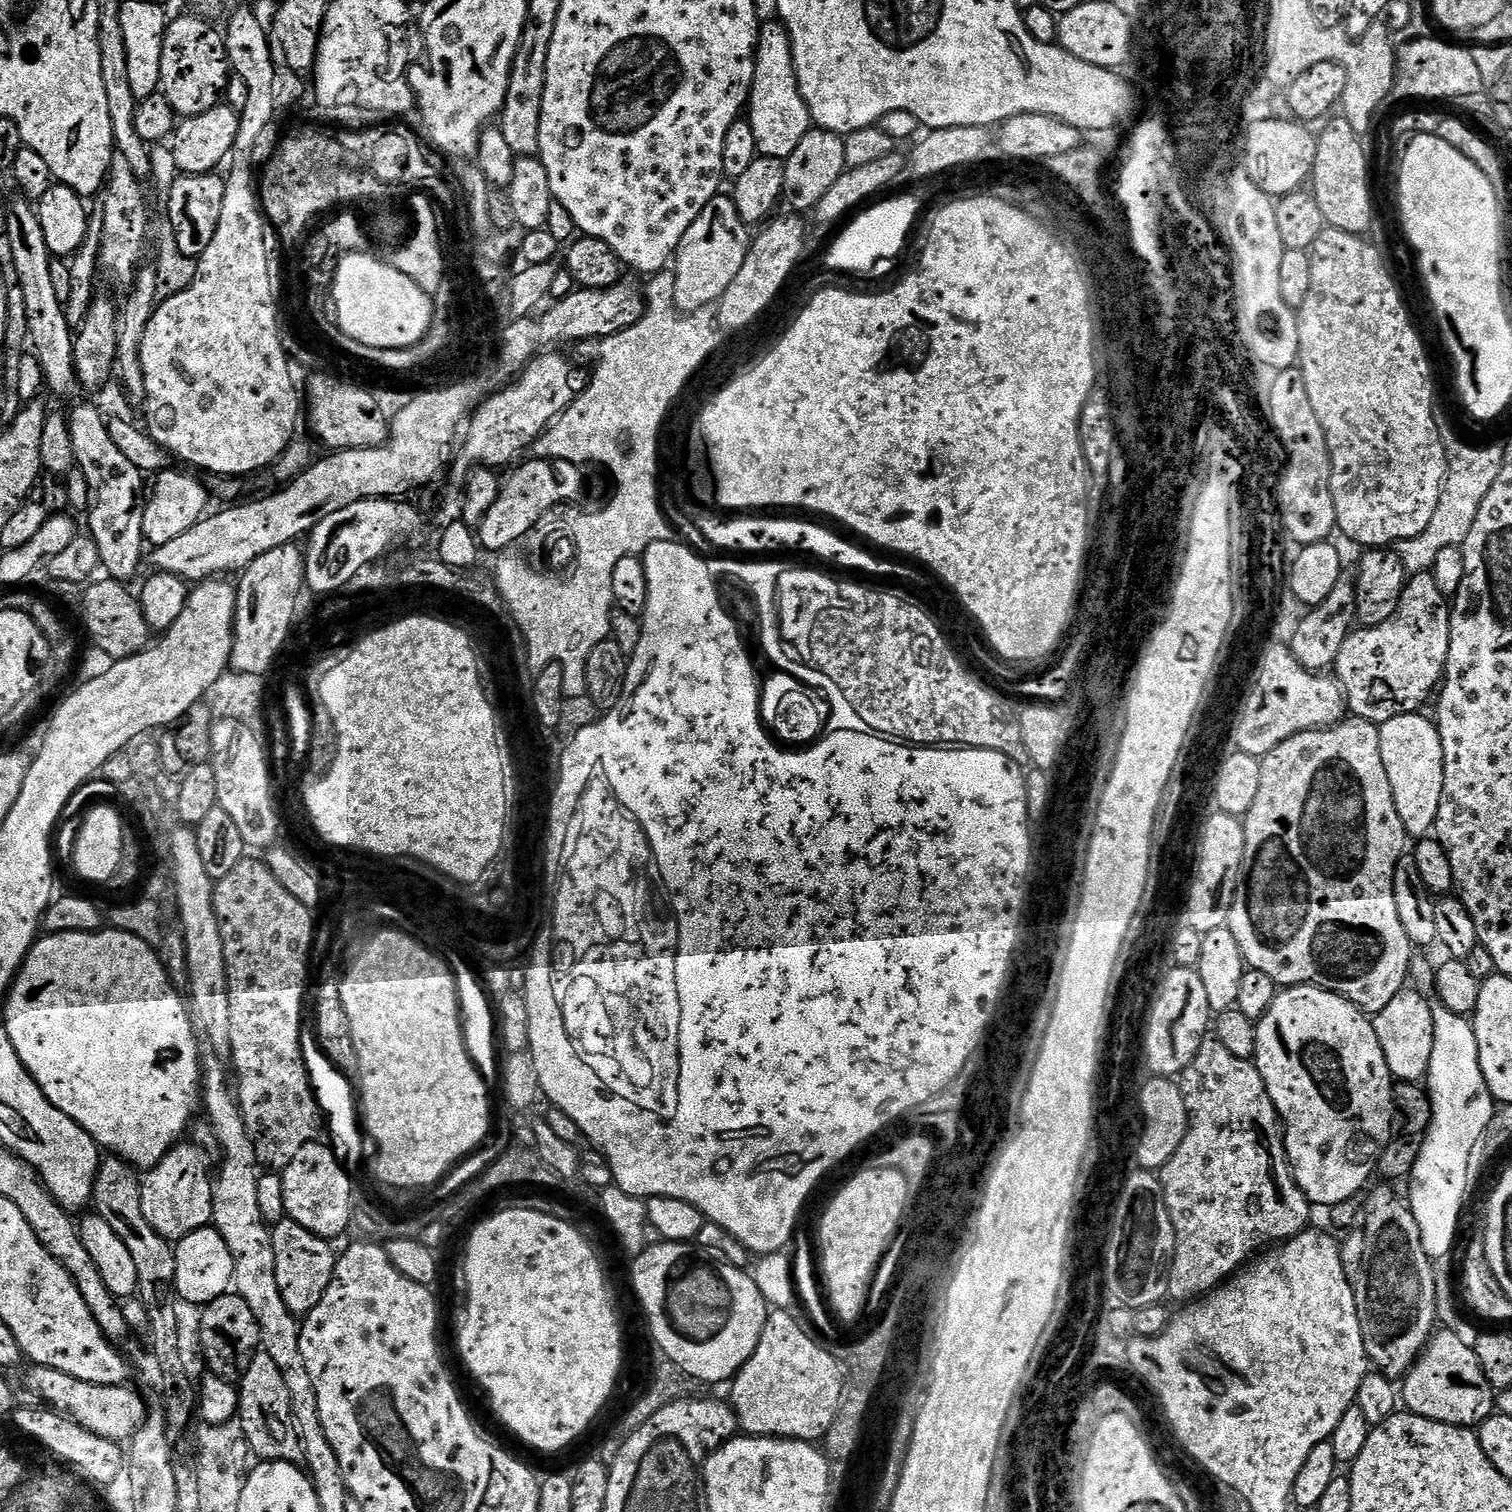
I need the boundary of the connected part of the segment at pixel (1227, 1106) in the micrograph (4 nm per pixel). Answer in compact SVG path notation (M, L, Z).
M1206 1038L1178 1083L1186 1098L1188 1133L1174 1158L1159 1169L1158 1175L1176 1231L1176 1253L1170 1270L1168 1296L1184 1300L1180 1302L1192 1302L1220 1287L1257 1250L1305 1231L1314 1208L1308 1203L1306 1194L1302 1194L1292 1167L1288 1165L1280 1115L1276 1113L1266 1082L1252 1060L1234 1058L1222 1042Z

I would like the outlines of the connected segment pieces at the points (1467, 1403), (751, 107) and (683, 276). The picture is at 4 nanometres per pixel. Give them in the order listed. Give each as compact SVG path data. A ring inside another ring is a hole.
M1440 1330L1402 1380L1402 1404L1409 1412L1434 1422L1475 1429L1494 1414L1496 1393L1478 1362L1478 1354L1459 1332Z
M779 22L765 23L760 29L760 43L756 46L756 69L752 79L752 95L749 96L746 105L746 119L754 130L757 153L783 161L787 160L790 154L794 154L794 146L798 146L798 142L802 142L802 138L808 133L809 128L813 127L810 110L798 90L798 78L792 57L792 43L788 37L788 31Z
M718 194L710 202L706 202L702 214L698 214L698 218L694 218L694 226L690 226L690 230L686 230L686 234L682 234L682 242L676 247L674 257L676 307L685 313L697 312L715 305L720 296L726 293L726 288L730 286L730 282L737 277L738 270L742 268L742 262L746 262L749 243L749 225L745 224L738 214L738 206L734 206L731 195Z

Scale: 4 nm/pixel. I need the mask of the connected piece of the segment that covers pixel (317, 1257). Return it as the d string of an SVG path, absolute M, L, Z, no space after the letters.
M284 1218L277 1228L271 1229L274 1246L275 1265L277 1267L278 1288L286 1306L297 1318L307 1316L318 1302L322 1302L322 1294L326 1294L326 1286L330 1286L337 1253L332 1252L333 1245L320 1236L310 1234L298 1222Z

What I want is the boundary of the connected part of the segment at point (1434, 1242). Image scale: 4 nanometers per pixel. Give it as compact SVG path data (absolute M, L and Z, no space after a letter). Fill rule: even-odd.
M1438 999L1431 1001L1434 1014L1434 1054L1426 1077L1426 1091L1432 1107L1432 1121L1424 1133L1422 1150L1410 1177L1408 1205L1422 1235L1422 1246L1434 1262L1452 1253L1462 1208L1472 1179L1469 1170L1474 1147L1486 1134L1490 1118L1498 1107L1482 1074L1478 1054L1476 1025L1469 1017L1459 1016Z

